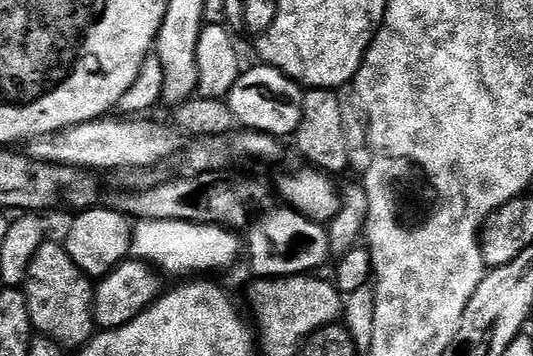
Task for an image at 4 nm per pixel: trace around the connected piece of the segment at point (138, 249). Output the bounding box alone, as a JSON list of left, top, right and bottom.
[130,220,240,276]

